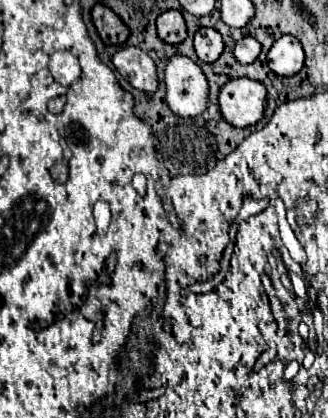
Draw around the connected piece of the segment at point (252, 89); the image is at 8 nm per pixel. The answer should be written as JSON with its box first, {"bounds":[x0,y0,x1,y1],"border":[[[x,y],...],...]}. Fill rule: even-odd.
{"bounds":[218,77,264,127],"border":[[[248,77],[228,81],[218,93],[218,109],[232,127],[250,127],[264,115],[264,85]]]}

